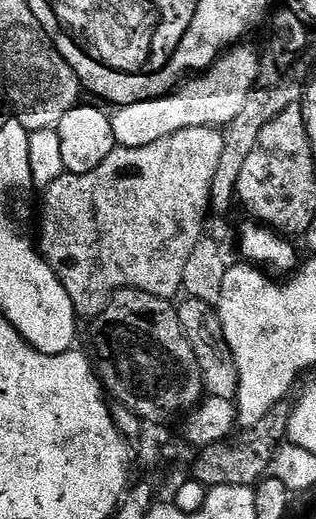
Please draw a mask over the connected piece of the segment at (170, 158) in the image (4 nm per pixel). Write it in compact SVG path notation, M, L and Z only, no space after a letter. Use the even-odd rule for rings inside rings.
M188 127L184 131L176 131L176 135L168 135L164 139L156 139L156 143L148 143L148 147L132 147L131 149L123 149L121 147L115 147L109 155L104 159L104 163L100 163L100 167L92 167L92 171L88 171L84 175L76 175L75 173L63 172L62 176L50 184L49 187L44 190L42 196L42 241L40 240L40 252L42 258L48 263L48 267L58 276L60 283L64 283L64 291L68 291L68 299L72 299L74 304L74 312L78 314L82 319L93 319L98 314L104 311L107 301L110 300L112 294L117 289L139 289L144 291L148 295L156 295L157 297L164 297L167 299L177 298L177 293L183 292L182 280L184 279L184 263L188 263L188 255L192 255L192 247L196 247L196 243L201 241L204 236L204 230L202 228L206 225L206 217L208 218L208 210L210 207L210 192L212 191L212 179L216 175L216 167L220 167L220 151L224 151L224 133L221 128L209 129L208 127Z

